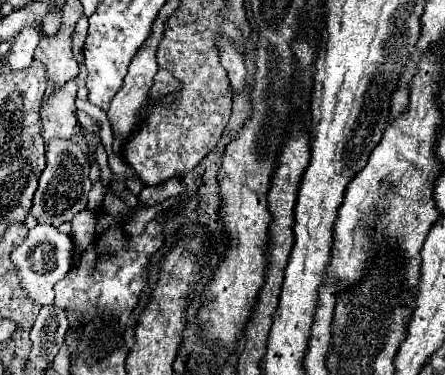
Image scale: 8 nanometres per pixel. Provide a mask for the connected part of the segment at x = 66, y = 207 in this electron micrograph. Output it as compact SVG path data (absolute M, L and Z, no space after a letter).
M52 139L46 147L46 169L42 171L40 185L34 193L34 205L30 209L38 223L50 223L58 227L64 221L72 221L72 217L80 213L88 203L88 191L92 187L88 173L90 161L84 147L72 139Z

